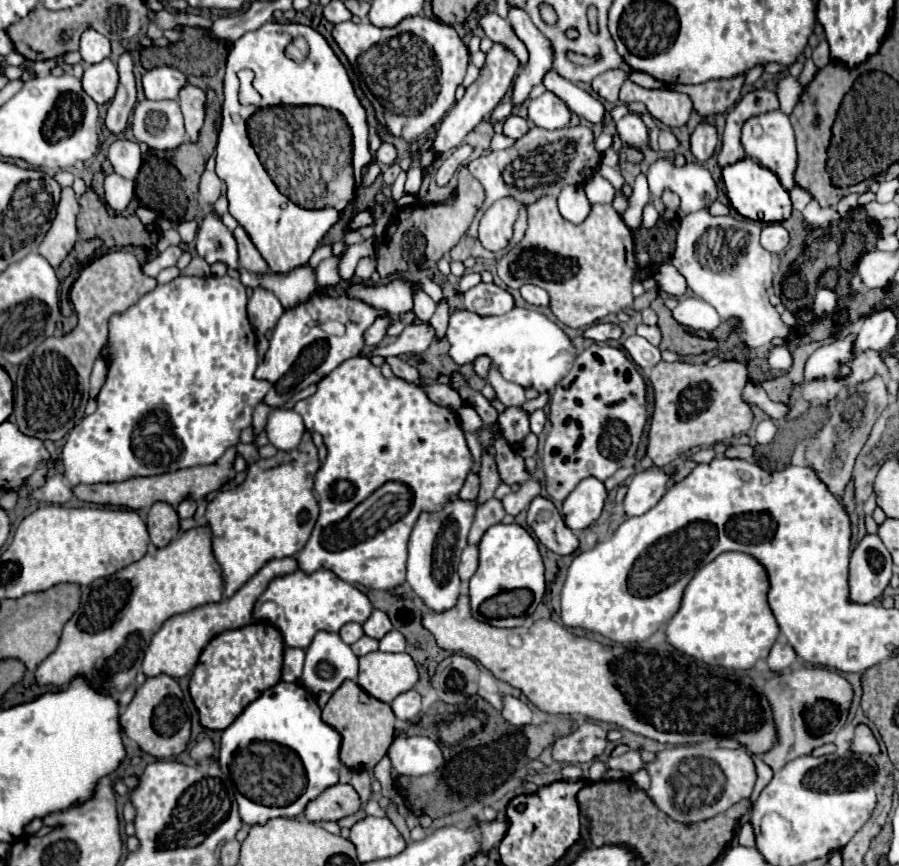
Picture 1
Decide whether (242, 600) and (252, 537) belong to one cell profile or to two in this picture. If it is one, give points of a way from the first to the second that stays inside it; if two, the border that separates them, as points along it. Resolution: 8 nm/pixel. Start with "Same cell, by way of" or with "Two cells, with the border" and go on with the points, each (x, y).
Two cells, with the border (223, 597), (233, 596), (266, 562), (273, 559), (296, 557)

